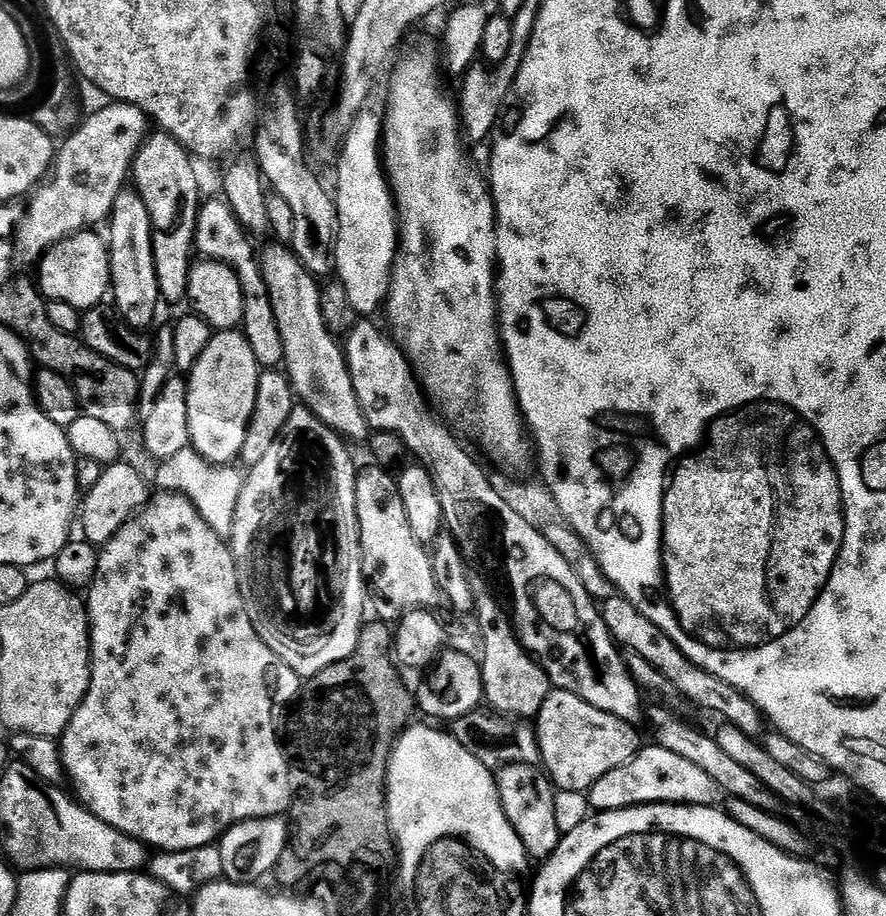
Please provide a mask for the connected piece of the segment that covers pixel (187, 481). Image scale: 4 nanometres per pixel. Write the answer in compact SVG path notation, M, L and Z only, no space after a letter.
M190 446L157 465L154 476L161 493L172 492L191 501L199 516L218 537L227 537L233 524L236 502L244 486L245 473L233 465L211 465Z

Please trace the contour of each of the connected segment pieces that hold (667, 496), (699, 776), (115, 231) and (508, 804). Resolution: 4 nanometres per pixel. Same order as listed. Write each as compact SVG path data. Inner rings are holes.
M752 396L752 400L740 400L740 404L728 404L728 408L720 408L720 412L712 412L704 424L700 424L700 436L692 440L692 444L684 444L680 452L672 452L668 460L664 460L664 468L660 468L660 500L656 500L656 492L652 492L652 532L656 532L656 572L660 572L660 584L656 584L656 596L660 596L660 604L672 612L672 620L676 620L676 628L692 640L692 644L700 644L704 652L720 652L720 656L748 656L748 652L760 652L760 648L772 648L772 644L780 644L780 640L788 640L796 628L804 628L808 624L808 616L816 612L816 604L824 600L824 592L828 592L828 584L832 584L832 576L836 576L836 568L840 568L840 556L844 556L844 544L848 544L848 496L844 496L844 476L840 476L840 464L836 464L836 456L832 456L832 448L828 448L828 440L824 440L824 432L796 408L796 404L788 404L788 400L776 400L776 396Z
M655 746L641 747L636 757L610 774L602 774L587 793L589 809L596 812L613 812L623 808L639 808L642 804L697 804L703 808L719 805L722 793L718 782L694 762L686 762L679 754L670 754Z
M124 190L113 204L110 215L112 229L106 232L108 257L110 258L111 299L116 299L119 319L132 330L144 330L152 324L156 316L156 307L162 304L158 274L154 266L152 253L152 223L148 219L146 206L135 191Z
M510 764L501 772L497 771L495 777L502 810L510 826L514 826L518 838L522 838L522 846L526 848L529 861L547 860L560 845L561 838L561 832L554 816L556 792L552 781L543 771L532 770L518 764Z

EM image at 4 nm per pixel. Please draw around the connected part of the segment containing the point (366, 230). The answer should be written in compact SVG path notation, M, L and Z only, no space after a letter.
M363 110L354 118L347 136L339 149L340 161L336 164L336 231L334 239L334 272L344 283L348 304L356 312L372 312L388 298L388 285L392 283L392 266L398 251L398 213L396 201L388 183L382 163L382 120L370 110Z

